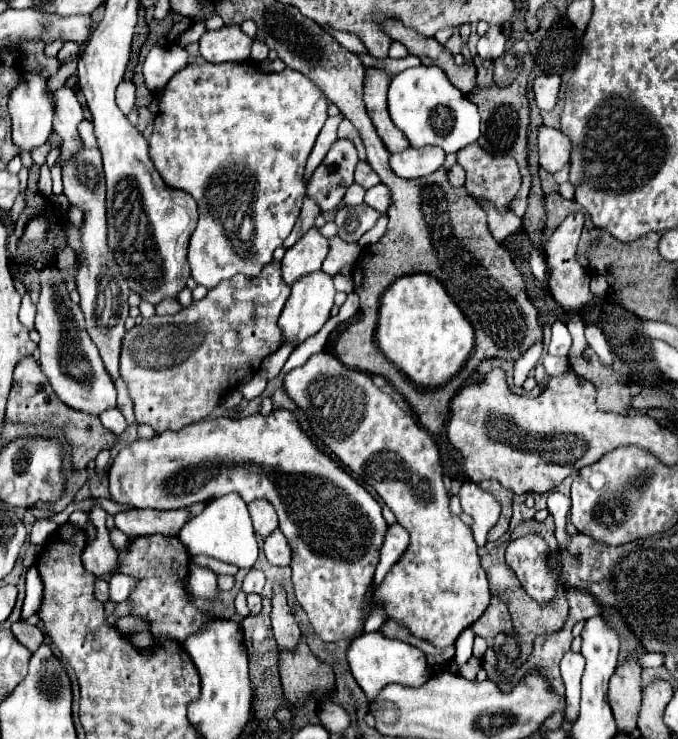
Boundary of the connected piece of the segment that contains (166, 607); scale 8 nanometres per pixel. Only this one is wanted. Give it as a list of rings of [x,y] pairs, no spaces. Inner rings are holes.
[[[150,534],[132,538],[126,550],[118,550],[120,570],[136,578],[136,586],[128,596],[132,616],[138,616],[150,624],[150,632],[154,638],[170,638],[176,642],[184,642],[188,636],[200,632],[206,622],[212,622],[216,616],[200,612],[194,604],[190,594],[186,592],[186,578],[188,578],[188,562],[190,554],[180,546],[178,538],[168,538],[162,534]]]

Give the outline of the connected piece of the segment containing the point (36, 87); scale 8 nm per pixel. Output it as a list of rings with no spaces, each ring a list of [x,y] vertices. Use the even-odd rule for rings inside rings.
[[[24,72],[22,82],[10,94],[10,116],[12,116],[12,142],[18,146],[18,154],[32,152],[48,142],[54,120],[54,100],[46,94],[46,78],[38,72]]]

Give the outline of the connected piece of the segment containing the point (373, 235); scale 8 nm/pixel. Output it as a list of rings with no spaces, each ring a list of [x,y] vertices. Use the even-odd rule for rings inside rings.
[[[382,214],[382,216],[378,218],[378,224],[376,224],[376,226],[372,226],[372,230],[368,230],[368,232],[358,240],[358,244],[360,244],[360,246],[376,244],[376,242],[382,238],[382,234],[386,232],[386,226],[388,226],[388,216],[386,216],[386,214]]]

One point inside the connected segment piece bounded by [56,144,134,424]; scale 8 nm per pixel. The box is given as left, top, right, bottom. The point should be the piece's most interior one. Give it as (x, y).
(104, 293)

